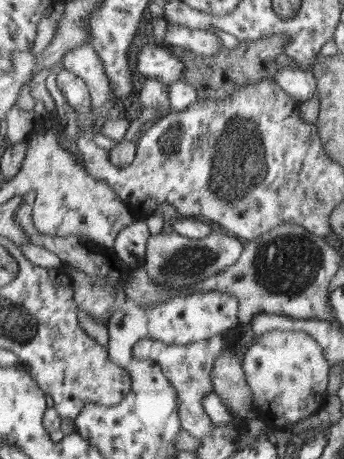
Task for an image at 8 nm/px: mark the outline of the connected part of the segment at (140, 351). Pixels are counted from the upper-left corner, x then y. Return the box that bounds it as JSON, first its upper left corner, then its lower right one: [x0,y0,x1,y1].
[133,330,240,440]

